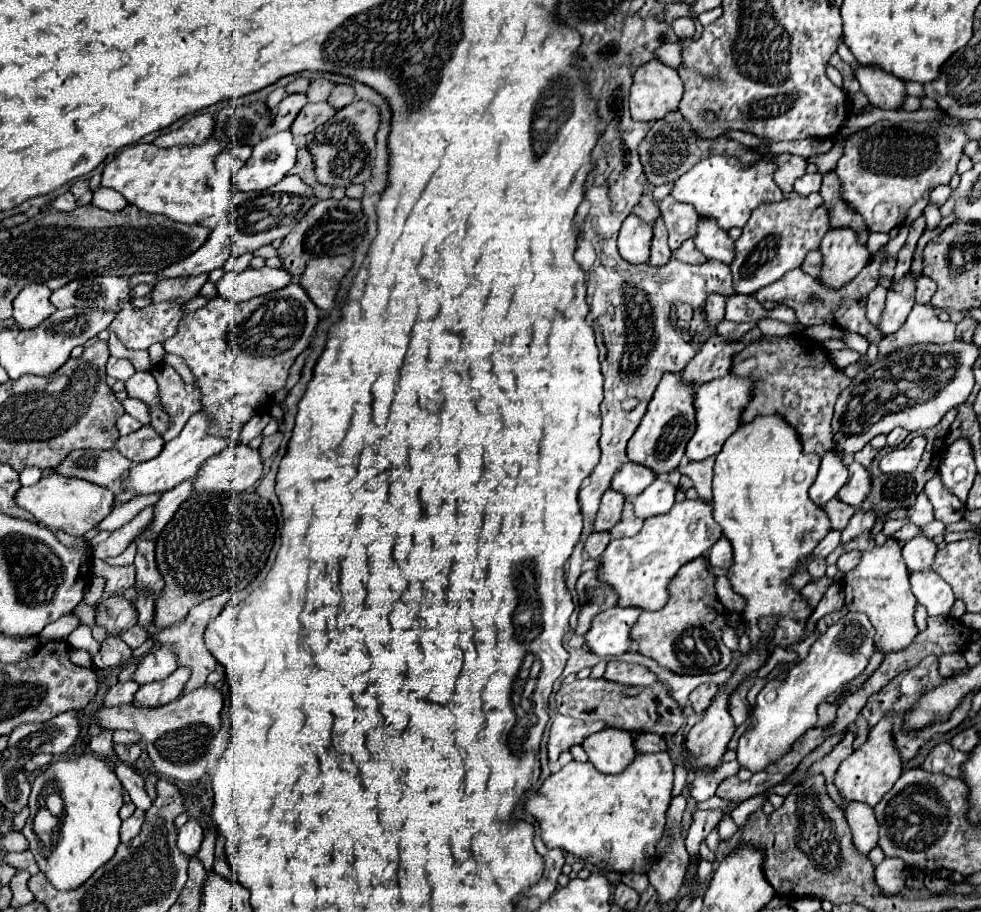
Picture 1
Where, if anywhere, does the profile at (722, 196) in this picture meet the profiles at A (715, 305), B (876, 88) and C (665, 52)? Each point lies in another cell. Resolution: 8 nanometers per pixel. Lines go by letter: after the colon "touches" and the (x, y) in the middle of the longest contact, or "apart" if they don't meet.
A: apart
B: apart
C: apart

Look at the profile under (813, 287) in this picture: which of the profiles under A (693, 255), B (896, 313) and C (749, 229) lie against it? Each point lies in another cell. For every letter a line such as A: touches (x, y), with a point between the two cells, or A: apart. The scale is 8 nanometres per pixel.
A: apart
B: touches (878, 330)
C: touches (776, 280)

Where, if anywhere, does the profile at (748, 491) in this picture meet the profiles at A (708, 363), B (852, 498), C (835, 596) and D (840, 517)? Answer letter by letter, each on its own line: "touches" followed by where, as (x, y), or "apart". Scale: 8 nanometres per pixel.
A: apart
B: apart
C: touches (807, 622)
D: touches (827, 517)

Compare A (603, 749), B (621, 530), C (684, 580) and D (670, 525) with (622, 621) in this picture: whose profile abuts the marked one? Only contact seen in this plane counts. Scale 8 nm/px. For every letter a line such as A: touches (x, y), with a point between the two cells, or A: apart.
A: apart
B: apart
C: touches (630, 630)
D: touches (628, 607)

